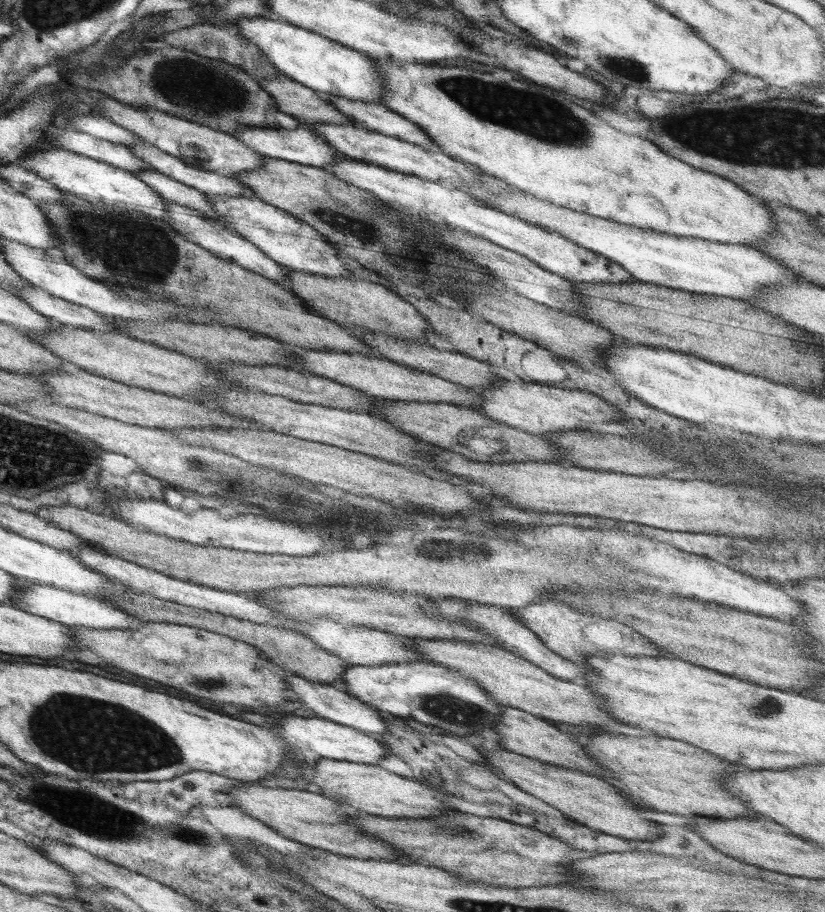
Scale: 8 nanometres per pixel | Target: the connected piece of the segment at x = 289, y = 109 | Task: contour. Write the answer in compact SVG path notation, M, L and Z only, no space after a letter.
M284 74L262 80L260 85L274 99L279 111L293 115L299 122L354 125L348 115L336 108L329 94L308 88Z

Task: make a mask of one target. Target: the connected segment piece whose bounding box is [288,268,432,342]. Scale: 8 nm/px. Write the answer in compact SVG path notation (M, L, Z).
M292 268L288 270L288 279L288 289L292 290L298 299L302 299L308 309L330 320L336 320L338 324L365 326L367 331L390 334L404 340L414 338L422 342L425 342L428 334L432 334L432 327L426 317L387 286L362 279L310 274Z

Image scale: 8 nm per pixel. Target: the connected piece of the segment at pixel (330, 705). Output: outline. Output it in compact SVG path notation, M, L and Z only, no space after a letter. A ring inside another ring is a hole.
M289 671L285 672L284 677L290 683L290 690L293 692L293 696L296 699L302 700L307 706L310 706L318 716L344 726L351 726L365 733L376 732L384 734L384 732L388 732L386 721L384 721L387 716L383 712L353 697L346 693L346 691L342 692L331 685L322 684L322 682L310 682Z

